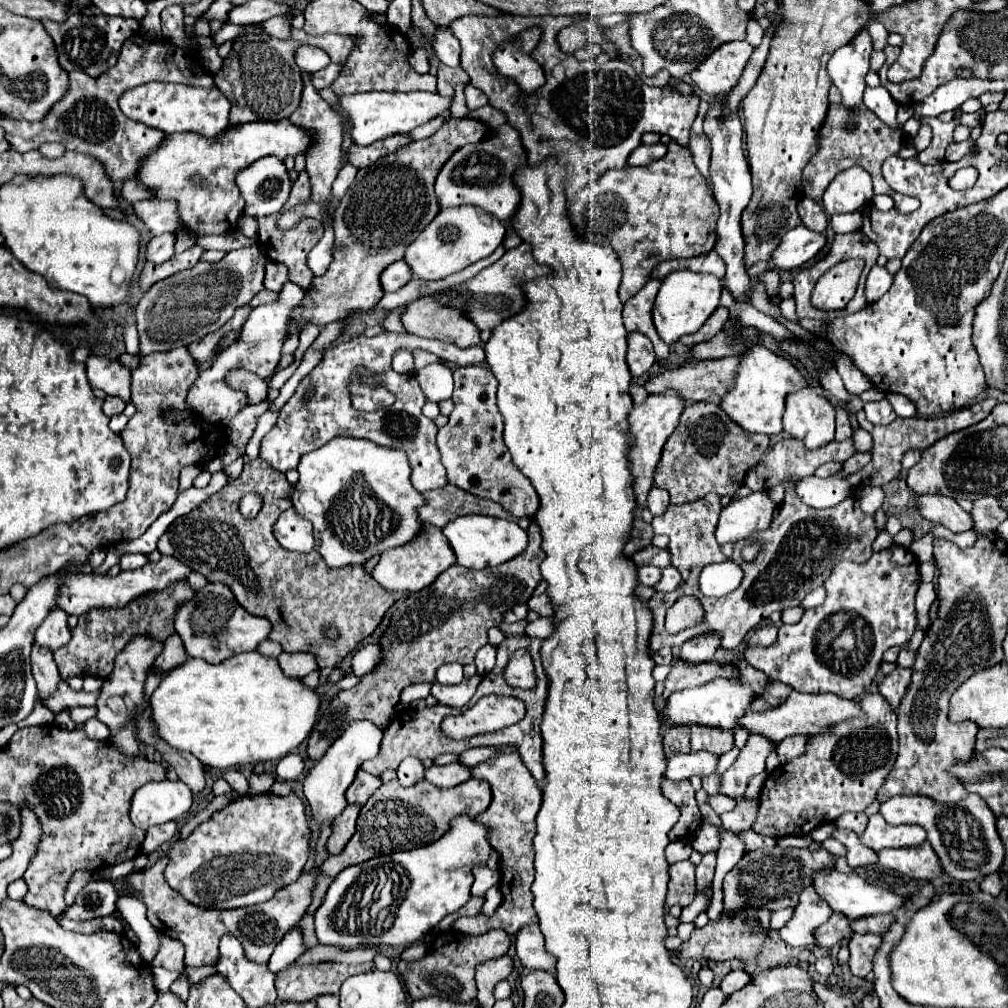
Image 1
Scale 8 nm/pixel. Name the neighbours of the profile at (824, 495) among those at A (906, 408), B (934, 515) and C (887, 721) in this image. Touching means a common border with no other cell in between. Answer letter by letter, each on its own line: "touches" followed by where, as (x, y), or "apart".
A: apart
B: apart
C: apart

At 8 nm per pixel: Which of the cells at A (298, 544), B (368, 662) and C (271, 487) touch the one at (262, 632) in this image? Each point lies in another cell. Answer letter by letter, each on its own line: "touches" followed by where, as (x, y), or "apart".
A: apart
B: apart
C: touches (243, 606)

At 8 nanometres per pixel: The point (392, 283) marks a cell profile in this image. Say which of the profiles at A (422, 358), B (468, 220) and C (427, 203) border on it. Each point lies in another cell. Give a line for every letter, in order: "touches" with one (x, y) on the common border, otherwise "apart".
A: apart
B: touches (409, 267)
C: touches (383, 270)

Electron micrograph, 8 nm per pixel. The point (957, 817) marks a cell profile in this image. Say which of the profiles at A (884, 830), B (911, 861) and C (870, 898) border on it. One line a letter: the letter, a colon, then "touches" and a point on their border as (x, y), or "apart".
A: touches (903, 824)
B: touches (936, 854)
C: apart

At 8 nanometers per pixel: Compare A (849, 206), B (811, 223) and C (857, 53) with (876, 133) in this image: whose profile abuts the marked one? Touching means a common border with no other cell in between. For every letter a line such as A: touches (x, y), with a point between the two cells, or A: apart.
A: touches (844, 170)
B: touches (813, 199)
C: touches (852, 107)

